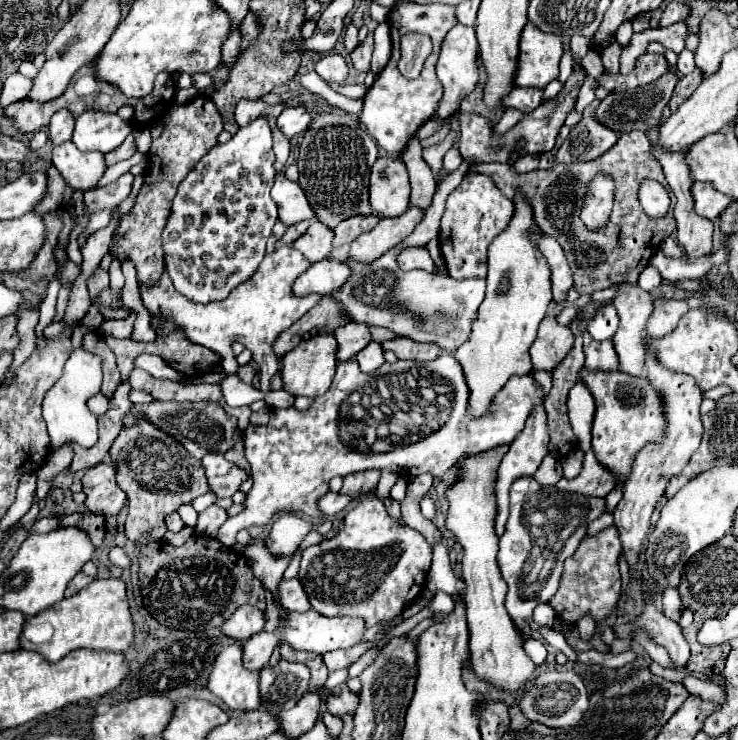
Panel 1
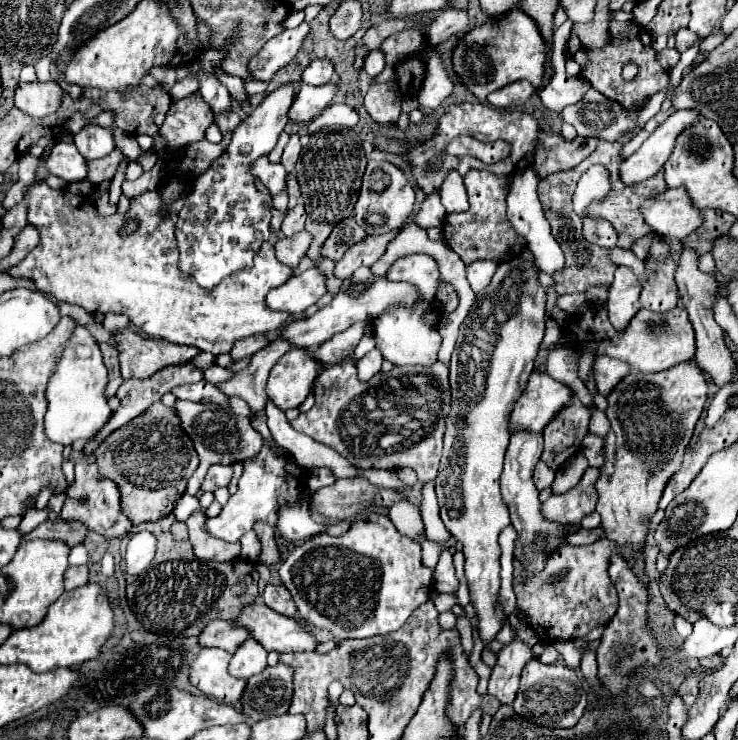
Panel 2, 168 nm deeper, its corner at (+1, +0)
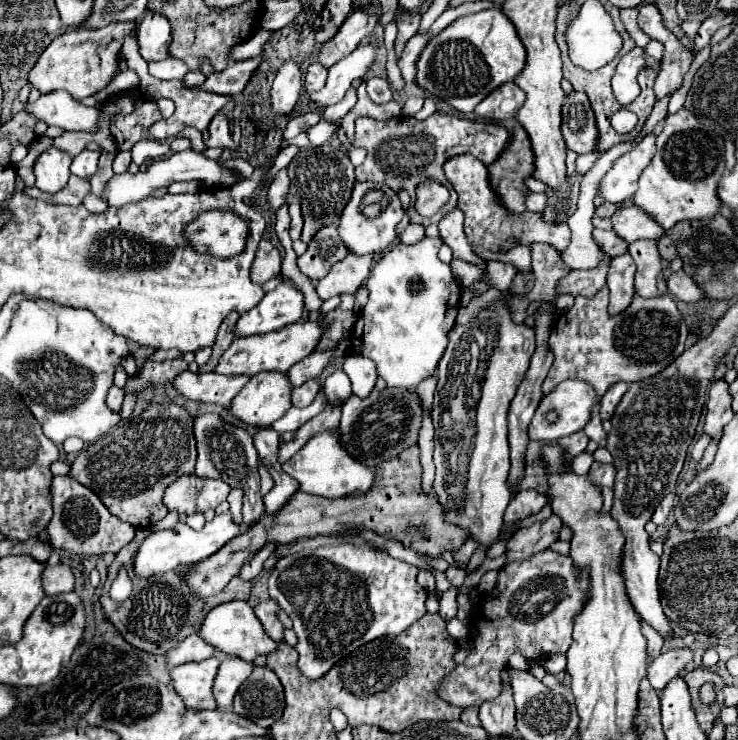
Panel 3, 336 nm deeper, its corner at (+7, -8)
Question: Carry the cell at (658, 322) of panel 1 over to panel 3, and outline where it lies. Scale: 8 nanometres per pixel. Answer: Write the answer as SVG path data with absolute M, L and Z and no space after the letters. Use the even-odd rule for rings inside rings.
M637 240L629 244L629 254L637 264L635 272L635 292L643 298L653 298L667 292L667 282L663 276L661 258L655 240Z

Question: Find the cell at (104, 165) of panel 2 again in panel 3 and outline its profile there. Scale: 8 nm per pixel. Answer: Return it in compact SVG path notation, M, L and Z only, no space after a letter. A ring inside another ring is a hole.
M71 176L67 186L55 194L47 194L47 192L41 192L39 188L31 186L31 188L23 188L23 192L31 198L39 198L39 200L45 200L49 204L67 204L67 206L79 206L81 200L91 192L91 186L89 186L89 180L87 178L75 178Z

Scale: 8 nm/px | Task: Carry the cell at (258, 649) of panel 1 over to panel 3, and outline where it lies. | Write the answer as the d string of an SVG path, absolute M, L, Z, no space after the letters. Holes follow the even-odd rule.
M223 658L221 660L219 672L217 672L215 684L213 684L213 696L217 702L217 710L225 710L233 704L235 692L247 680L251 670L253 670L253 664L243 662L241 658Z

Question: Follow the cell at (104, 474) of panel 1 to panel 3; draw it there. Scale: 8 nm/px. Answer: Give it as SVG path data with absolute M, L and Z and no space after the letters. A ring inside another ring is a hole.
M53 476L49 486L53 498L53 518L47 524L49 544L55 550L67 550L71 554L117 554L135 538L135 528L119 522L103 502L83 484L75 482L71 476Z

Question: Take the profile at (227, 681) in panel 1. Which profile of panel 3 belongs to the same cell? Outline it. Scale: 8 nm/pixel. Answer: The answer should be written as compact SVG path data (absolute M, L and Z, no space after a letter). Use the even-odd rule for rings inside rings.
M211 656L201 662L187 662L171 670L171 684L191 710L215 708L213 680L219 668L219 656Z

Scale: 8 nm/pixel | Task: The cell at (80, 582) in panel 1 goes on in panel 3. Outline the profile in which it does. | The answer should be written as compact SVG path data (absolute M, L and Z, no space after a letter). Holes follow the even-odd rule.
M45 564L43 574L41 574L41 582L43 582L43 590L47 596L55 596L61 592L71 592L75 586L75 578L73 572L67 564Z

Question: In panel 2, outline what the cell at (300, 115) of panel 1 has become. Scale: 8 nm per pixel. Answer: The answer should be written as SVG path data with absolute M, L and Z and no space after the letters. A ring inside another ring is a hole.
M303 84L301 92L297 94L297 98L289 108L287 114L289 120L293 124L303 124L317 118L323 112L323 108L331 102L335 92L337 92L337 84L325 84L325 86Z

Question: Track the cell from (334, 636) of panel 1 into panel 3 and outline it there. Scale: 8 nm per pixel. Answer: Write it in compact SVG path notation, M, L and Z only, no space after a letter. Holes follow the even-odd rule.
M235 600L235 602L225 602L221 606L215 606L215 610L211 610L199 632L197 632L209 646L213 646L215 650L227 654L227 656L237 656L241 660L247 660L247 662L253 662L255 656L259 654L267 654L271 650L275 650L277 642L271 642L265 638L263 634L263 626L259 624L257 616L253 614L253 608L247 604L247 602L241 602L241 600Z

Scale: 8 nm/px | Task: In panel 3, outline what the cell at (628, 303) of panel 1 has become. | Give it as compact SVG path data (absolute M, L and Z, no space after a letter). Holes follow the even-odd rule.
M621 254L611 260L611 268L607 274L607 286L611 290L609 310L611 314L619 314L631 304L631 298L635 294L633 290L633 274L635 274L635 262L631 254Z

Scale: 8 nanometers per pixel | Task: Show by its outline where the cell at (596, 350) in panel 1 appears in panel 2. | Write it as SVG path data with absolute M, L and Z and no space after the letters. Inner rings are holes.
M597 356L595 364L593 364L593 380L597 384L597 390L605 396L609 394L609 390L613 390L613 386L625 376L629 374L631 366L627 362L621 360L613 360L609 356Z

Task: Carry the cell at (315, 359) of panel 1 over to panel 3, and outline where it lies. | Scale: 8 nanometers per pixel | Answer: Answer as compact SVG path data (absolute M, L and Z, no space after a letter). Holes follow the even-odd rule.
M259 372L231 400L227 412L255 428L271 426L291 408L291 390L287 374Z

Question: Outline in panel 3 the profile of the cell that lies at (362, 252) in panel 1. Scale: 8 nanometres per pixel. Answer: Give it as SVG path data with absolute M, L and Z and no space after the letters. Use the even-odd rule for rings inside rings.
M347 254L341 262L337 262L329 274L319 280L317 294L321 300L327 300L331 296L339 294L355 294L369 278L369 270L373 264L373 256L355 256Z

